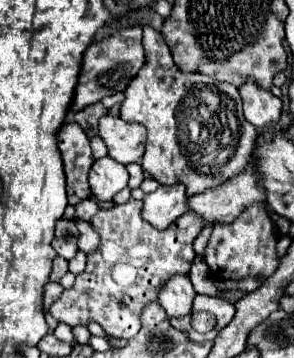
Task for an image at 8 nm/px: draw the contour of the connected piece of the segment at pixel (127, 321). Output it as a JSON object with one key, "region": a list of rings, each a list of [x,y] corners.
{"region":[[[130,199],[122,205],[100,209],[90,223],[98,229],[102,241],[98,249],[88,255],[86,269],[76,275],[74,287],[66,289],[58,301],[54,301],[50,313],[56,321],[64,321],[72,327],[94,321],[116,339],[132,339],[140,331],[142,309],[158,301],[166,281],[174,275],[190,273],[196,257],[192,243],[206,221],[202,215],[188,211],[160,231],[142,217],[142,201]]]}

